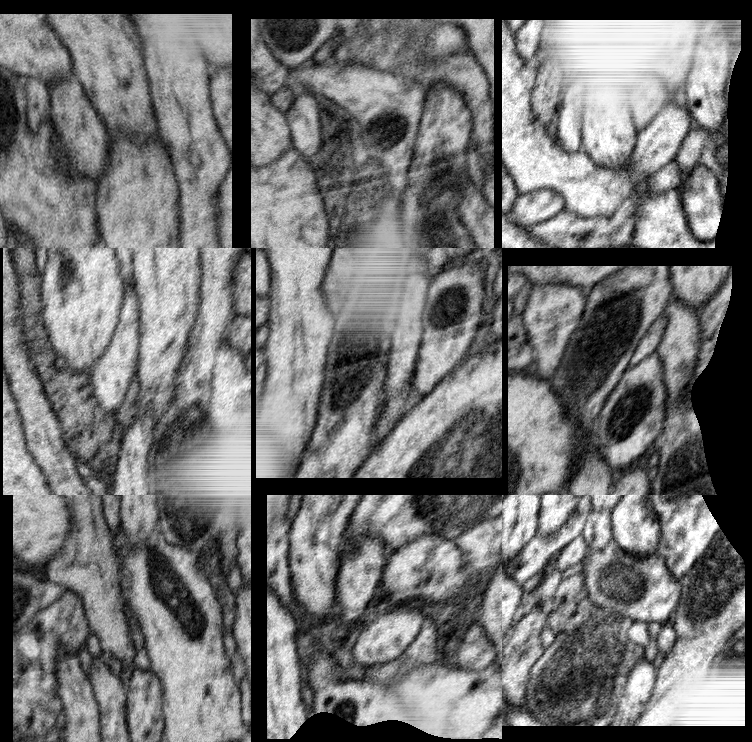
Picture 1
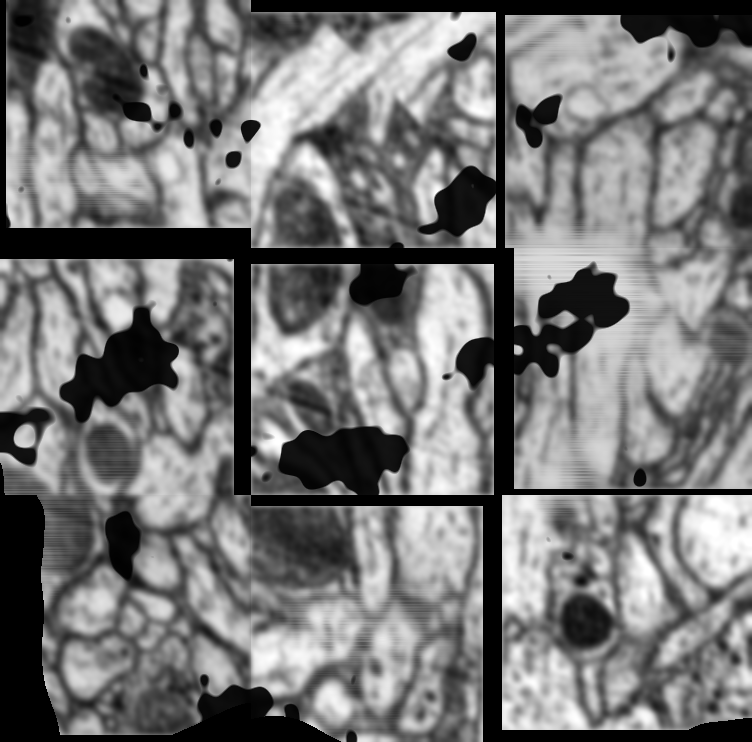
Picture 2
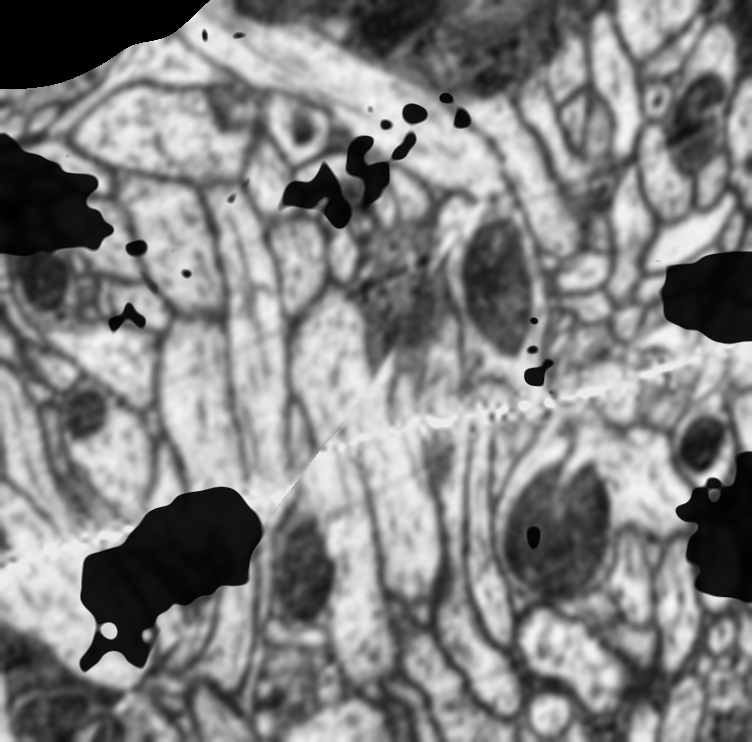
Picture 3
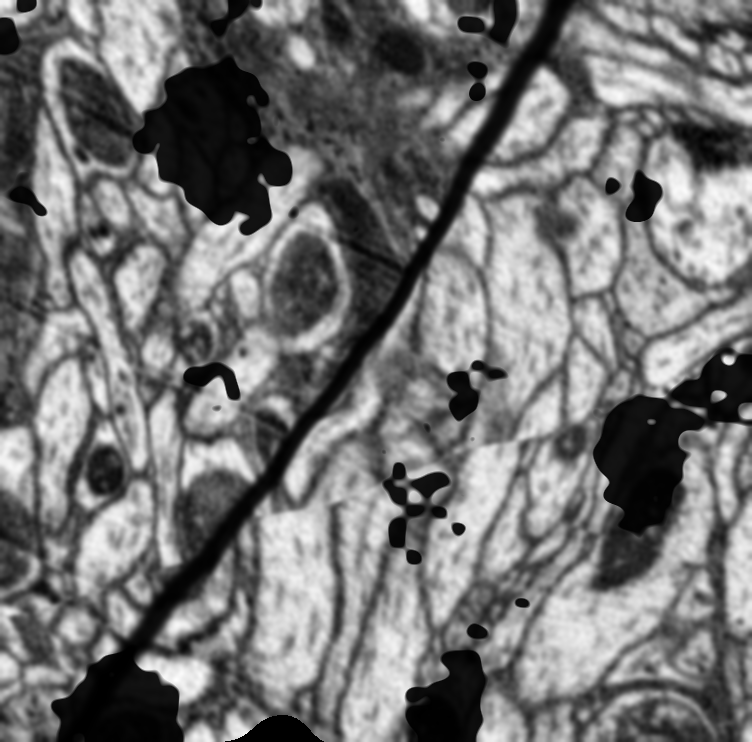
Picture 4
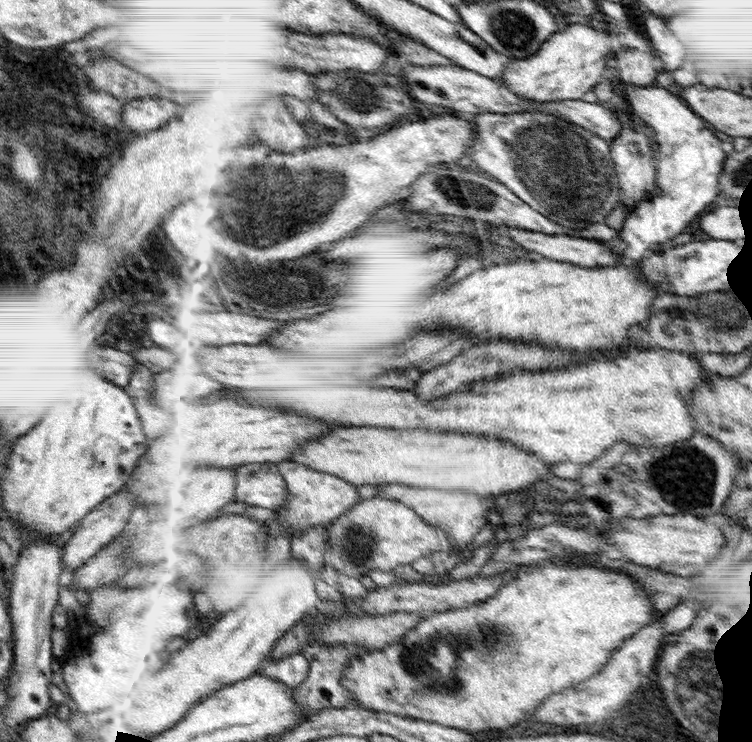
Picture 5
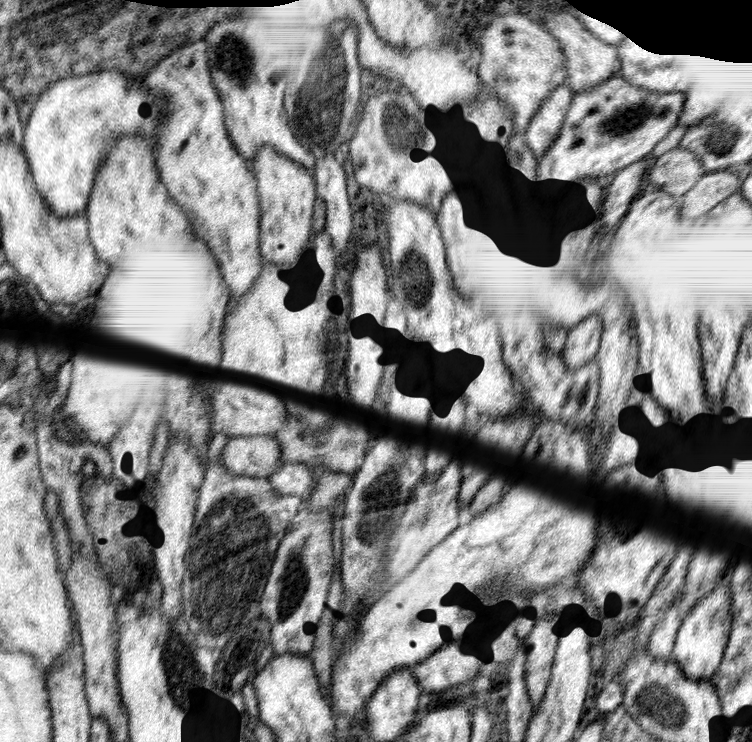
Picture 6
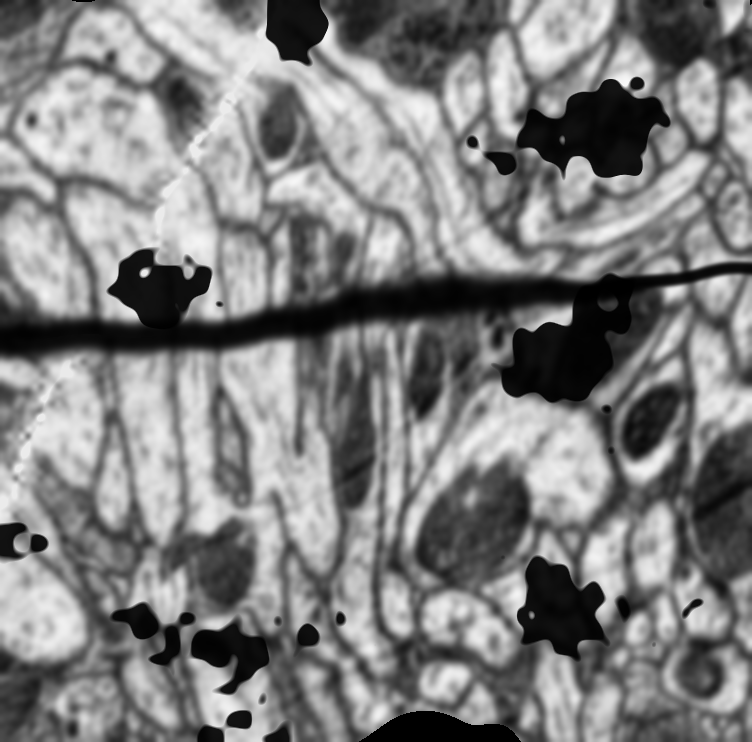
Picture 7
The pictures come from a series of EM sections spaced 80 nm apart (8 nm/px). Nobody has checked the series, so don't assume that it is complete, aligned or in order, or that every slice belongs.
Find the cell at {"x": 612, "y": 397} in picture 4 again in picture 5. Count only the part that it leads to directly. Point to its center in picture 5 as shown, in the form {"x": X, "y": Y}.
{"x": 311, "y": 549}

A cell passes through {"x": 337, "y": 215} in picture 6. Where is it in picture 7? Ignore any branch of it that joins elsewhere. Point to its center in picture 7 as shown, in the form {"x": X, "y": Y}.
{"x": 282, "y": 258}

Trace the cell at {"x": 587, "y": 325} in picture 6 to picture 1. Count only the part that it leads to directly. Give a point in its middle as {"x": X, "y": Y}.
{"x": 534, "y": 208}

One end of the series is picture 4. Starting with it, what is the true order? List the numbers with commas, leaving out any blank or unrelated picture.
4, 5, 2, 3, 7, 1, 6

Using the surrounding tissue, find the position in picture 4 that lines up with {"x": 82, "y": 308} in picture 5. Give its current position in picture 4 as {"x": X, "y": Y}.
{"x": 404, "y": 120}

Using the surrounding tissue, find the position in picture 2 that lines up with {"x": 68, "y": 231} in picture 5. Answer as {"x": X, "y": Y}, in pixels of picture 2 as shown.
{"x": 316, "y": 32}

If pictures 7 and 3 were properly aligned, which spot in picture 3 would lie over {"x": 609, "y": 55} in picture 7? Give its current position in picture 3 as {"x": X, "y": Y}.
{"x": 697, "y": 30}

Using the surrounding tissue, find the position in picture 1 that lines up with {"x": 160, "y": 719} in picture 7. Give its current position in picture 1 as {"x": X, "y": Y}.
{"x": 123, "y": 662}

